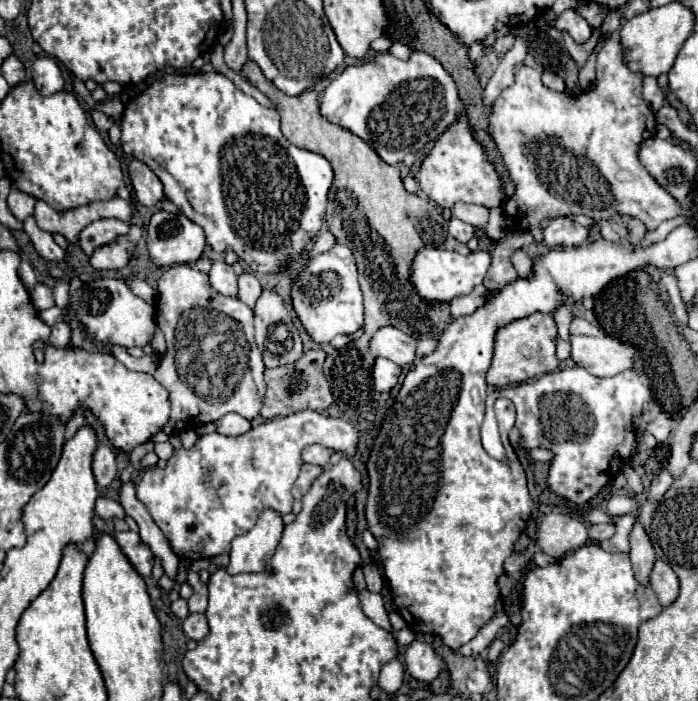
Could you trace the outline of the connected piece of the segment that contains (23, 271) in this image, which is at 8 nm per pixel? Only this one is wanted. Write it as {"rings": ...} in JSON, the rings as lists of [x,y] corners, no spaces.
{"rings":[[[26,260],[20,264],[20,268],[18,268],[18,274],[20,274],[20,278],[22,278],[24,286],[28,288],[28,292],[32,292],[32,288],[36,286],[36,274],[34,274],[32,266],[30,266]]]}

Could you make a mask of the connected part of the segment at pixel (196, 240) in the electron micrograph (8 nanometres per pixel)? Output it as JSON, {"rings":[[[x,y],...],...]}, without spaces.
{"rings":[[[160,210],[160,212],[152,214],[152,218],[150,218],[148,232],[146,232],[146,246],[148,246],[150,260],[158,268],[170,268],[174,264],[196,262],[202,256],[206,238],[204,238],[204,230],[198,224],[194,224],[192,220],[188,220],[184,214],[168,214],[168,212]]]}

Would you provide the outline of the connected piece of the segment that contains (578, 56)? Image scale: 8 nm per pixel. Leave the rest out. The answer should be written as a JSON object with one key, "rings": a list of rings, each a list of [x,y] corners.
{"rings":[[[562,32],[562,38],[564,38],[564,44],[566,44],[566,48],[568,48],[568,52],[570,52],[570,56],[576,60],[576,64],[582,68],[584,64],[586,64],[586,60],[588,60],[588,56],[590,56],[590,52],[592,52],[592,48],[596,46],[596,40],[598,40],[598,34],[594,32],[592,34],[592,38],[586,42],[586,44],[576,44],[574,40],[572,40],[572,36],[568,36],[568,32]]]}

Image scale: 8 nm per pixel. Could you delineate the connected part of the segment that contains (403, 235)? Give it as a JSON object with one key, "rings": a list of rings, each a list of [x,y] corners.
{"rings":[[[246,62],[240,74],[274,102],[282,118],[282,134],[290,144],[316,152],[332,164],[334,182],[328,192],[326,224],[340,244],[354,250],[360,288],[364,294],[364,332],[374,336],[380,326],[396,324],[400,316],[406,316],[404,328],[410,336],[420,340],[438,338],[448,326],[450,304],[424,304],[412,288],[410,274],[412,260],[420,248],[434,246],[456,252],[468,250],[466,244],[460,244],[450,236],[440,208],[432,200],[408,194],[396,166],[384,164],[384,160],[380,160],[380,156],[364,140],[322,118],[318,94],[314,90],[306,90],[296,98],[286,96],[260,72],[254,62]]]}

